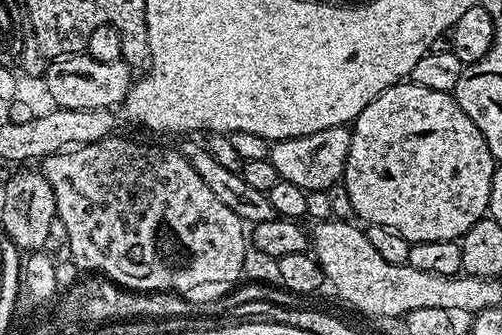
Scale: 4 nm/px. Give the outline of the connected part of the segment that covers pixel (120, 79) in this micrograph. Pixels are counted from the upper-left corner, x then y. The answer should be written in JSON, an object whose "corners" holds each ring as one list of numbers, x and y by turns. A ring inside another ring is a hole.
{"corners":[[86,54,70,55,50,61,43,72,45,88,51,104,62,110,103,110,122,105,133,85,132,67,120,60,104,64]]}

